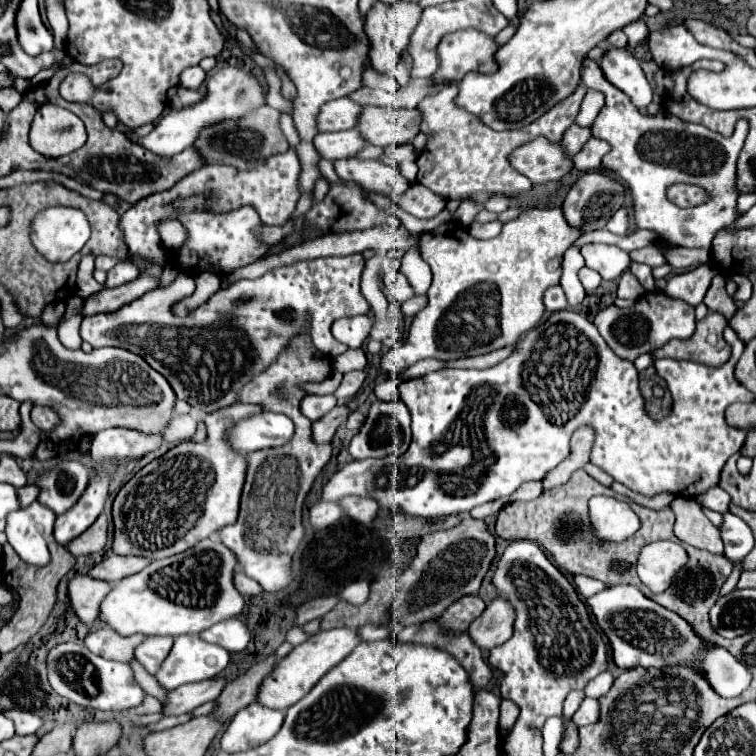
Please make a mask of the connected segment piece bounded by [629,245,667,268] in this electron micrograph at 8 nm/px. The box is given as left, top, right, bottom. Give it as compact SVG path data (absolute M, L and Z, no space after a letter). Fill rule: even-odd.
M653 245L653 247L647 247L647 249L639 249L639 251L631 251L629 253L631 260L638 263L644 263L652 268L661 266L667 263L665 255Z

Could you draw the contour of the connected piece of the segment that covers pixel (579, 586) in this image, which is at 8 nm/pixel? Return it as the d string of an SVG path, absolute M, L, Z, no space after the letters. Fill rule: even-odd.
M577 575L575 579L573 579L573 585L575 585L575 589L577 589L577 593L581 595L581 597L593 597L593 595L597 595L597 593L601 593L603 589L605 589L605 583L601 583L601 581L597 581L597 579L593 579L593 577L583 577L583 575Z

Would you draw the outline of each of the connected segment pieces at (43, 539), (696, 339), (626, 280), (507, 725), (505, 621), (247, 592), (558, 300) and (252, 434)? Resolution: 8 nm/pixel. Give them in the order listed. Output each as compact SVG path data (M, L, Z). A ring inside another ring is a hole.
M31 503L25 509L11 511L7 515L7 539L17 555L35 567L49 563L47 539L53 535L55 513L41 503Z
M707 313L705 319L697 321L697 329L689 339L671 339L667 345L663 345L663 349L655 351L653 355L655 355L655 359L673 357L673 359L689 359L695 363L703 363L707 367L719 367L731 357L731 347L723 339L725 325L727 325L727 319L721 313Z
M625 271L619 279L619 287L617 287L617 297L621 299L637 299L637 295L643 295L645 289L639 285L639 281L629 273Z
M503 699L501 701L501 719L499 719L499 725L501 725L501 729L505 733L511 733L513 725L517 723L517 717L519 717L519 707L513 701Z
M495 597L479 619L475 619L469 627L471 639L481 649L493 649L513 635L513 623L515 623L515 609L505 597Z
M241 571L235 573L235 587L237 587L239 593L245 595L245 597L253 597L253 595L259 595L259 593L263 591L263 587L261 587L255 579L247 577L247 575L241 573Z
M553 285L545 291L545 297L543 297L543 303L547 307L549 313L555 313L555 311L563 311L567 309L567 297L565 297L565 291L561 285Z
M263 411L235 423L235 429L229 431L229 441L239 451L259 451L289 443L293 433L293 421L287 415Z

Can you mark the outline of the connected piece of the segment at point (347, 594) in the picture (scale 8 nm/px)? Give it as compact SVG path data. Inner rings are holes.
M365 579L353 581L339 595L341 595L341 599L351 601L351 603L363 603L369 595L369 581L365 581Z

